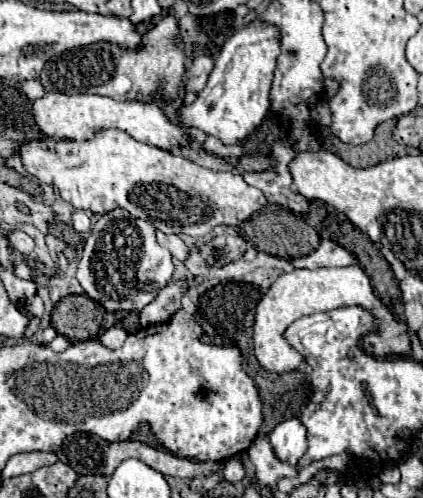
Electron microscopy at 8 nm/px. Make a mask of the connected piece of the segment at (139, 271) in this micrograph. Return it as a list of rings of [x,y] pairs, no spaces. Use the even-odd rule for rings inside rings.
[[[112,210],[92,226],[84,244],[76,278],[84,294],[104,306],[108,312],[140,312],[164,288],[174,272],[172,256],[158,246],[154,226],[132,218],[126,210]]]

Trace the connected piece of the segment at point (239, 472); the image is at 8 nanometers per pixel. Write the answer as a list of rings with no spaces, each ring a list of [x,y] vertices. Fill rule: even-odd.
[[[230,458],[226,464],[224,464],[224,478],[228,482],[240,482],[244,478],[244,466],[238,458]]]

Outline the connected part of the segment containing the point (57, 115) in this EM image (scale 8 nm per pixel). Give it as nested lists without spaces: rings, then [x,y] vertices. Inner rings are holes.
[[[46,92],[42,98],[32,100],[32,114],[38,128],[52,138],[68,138],[68,140],[88,140],[94,136],[98,128],[118,128],[130,134],[134,140],[140,140],[150,146],[158,146],[164,150],[172,150],[176,146],[184,146],[186,130],[172,124],[162,108],[142,102],[118,102],[106,96],[90,96],[90,94],[62,94],[62,92]]]

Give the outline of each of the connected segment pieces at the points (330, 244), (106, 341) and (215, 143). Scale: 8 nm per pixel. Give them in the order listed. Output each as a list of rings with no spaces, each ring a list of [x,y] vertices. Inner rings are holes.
[[[322,240],[314,252],[292,262],[296,268],[322,268],[322,266],[350,266],[356,262],[356,258],[334,240]]]
[[[112,326],[112,328],[108,328],[108,330],[100,336],[100,342],[102,342],[104,346],[108,346],[108,348],[114,350],[114,348],[120,348],[120,346],[122,346],[124,338],[126,338],[126,332],[124,332],[122,328]]]
[[[208,136],[206,142],[202,144],[202,150],[206,154],[212,154],[212,156],[218,156],[218,158],[240,158],[244,154],[244,148],[242,146],[224,146],[218,138],[214,136]]]

